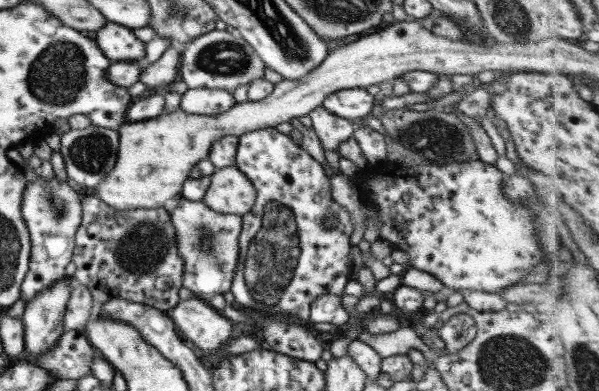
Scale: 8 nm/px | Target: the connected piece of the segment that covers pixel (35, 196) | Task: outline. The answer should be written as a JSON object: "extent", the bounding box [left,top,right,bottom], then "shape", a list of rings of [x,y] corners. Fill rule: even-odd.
{"extent":[21,177,82,302],"shape":[[[37,177],[35,182],[26,183],[21,201],[21,214],[31,241],[30,261],[25,279],[21,284],[21,297],[27,302],[45,291],[51,283],[65,277],[65,268],[73,258],[75,236],[82,222],[81,194],[69,184],[53,177],[46,181]]]}

